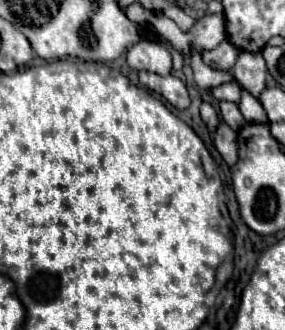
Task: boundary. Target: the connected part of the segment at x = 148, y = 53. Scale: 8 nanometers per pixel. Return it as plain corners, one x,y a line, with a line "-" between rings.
141,40
129,48
127,62
133,70
147,70
159,76
171,74
171,54
169,50
153,40

